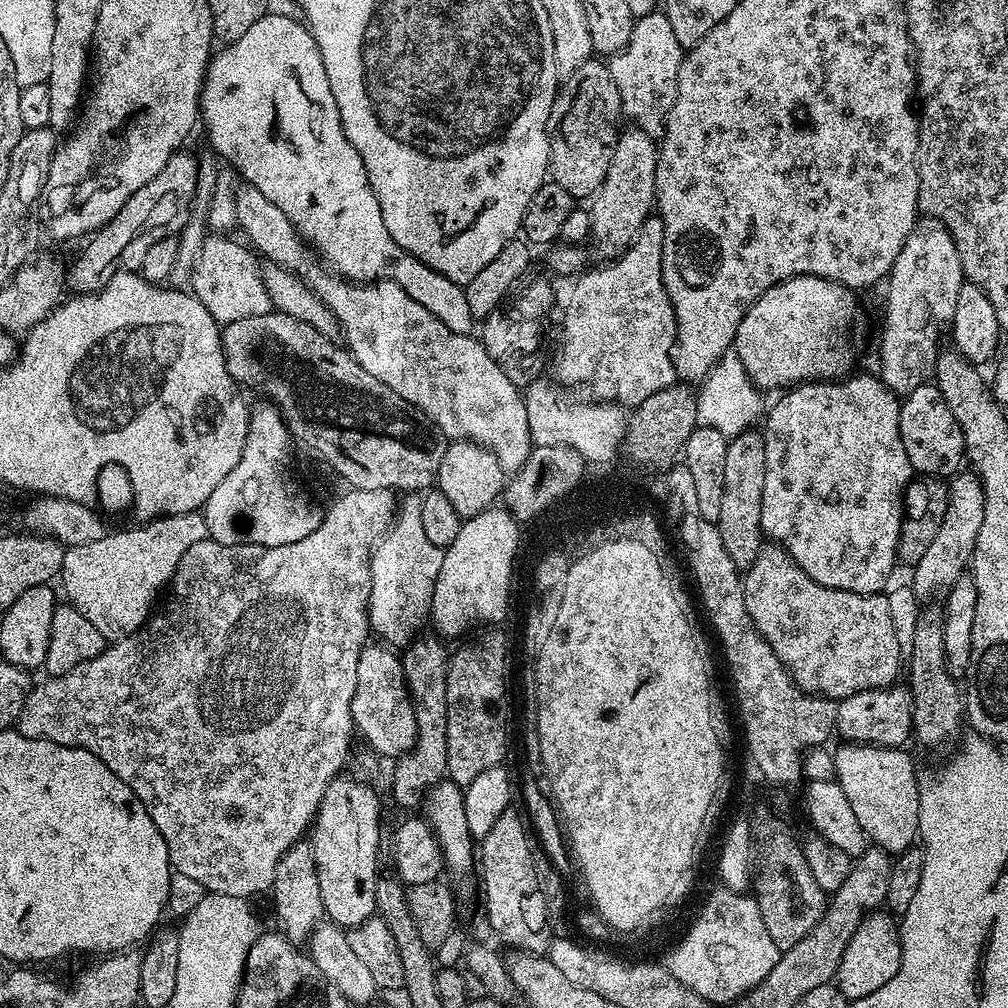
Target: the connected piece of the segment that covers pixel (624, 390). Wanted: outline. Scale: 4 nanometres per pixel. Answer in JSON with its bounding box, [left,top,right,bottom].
[555,214,677,406]

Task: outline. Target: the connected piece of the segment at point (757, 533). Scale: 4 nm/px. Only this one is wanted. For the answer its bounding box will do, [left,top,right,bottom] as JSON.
[714,430,766,570]

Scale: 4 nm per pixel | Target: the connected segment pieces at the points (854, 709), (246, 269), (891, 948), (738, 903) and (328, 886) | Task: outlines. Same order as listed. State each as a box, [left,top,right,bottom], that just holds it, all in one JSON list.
[[836,687,914,748],[190,234,274,326],[834,910,902,1002],[666,890,781,1005],[310,774,380,930]]

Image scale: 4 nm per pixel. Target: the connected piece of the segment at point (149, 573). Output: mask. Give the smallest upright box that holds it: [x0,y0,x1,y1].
[58,512,209,642]

